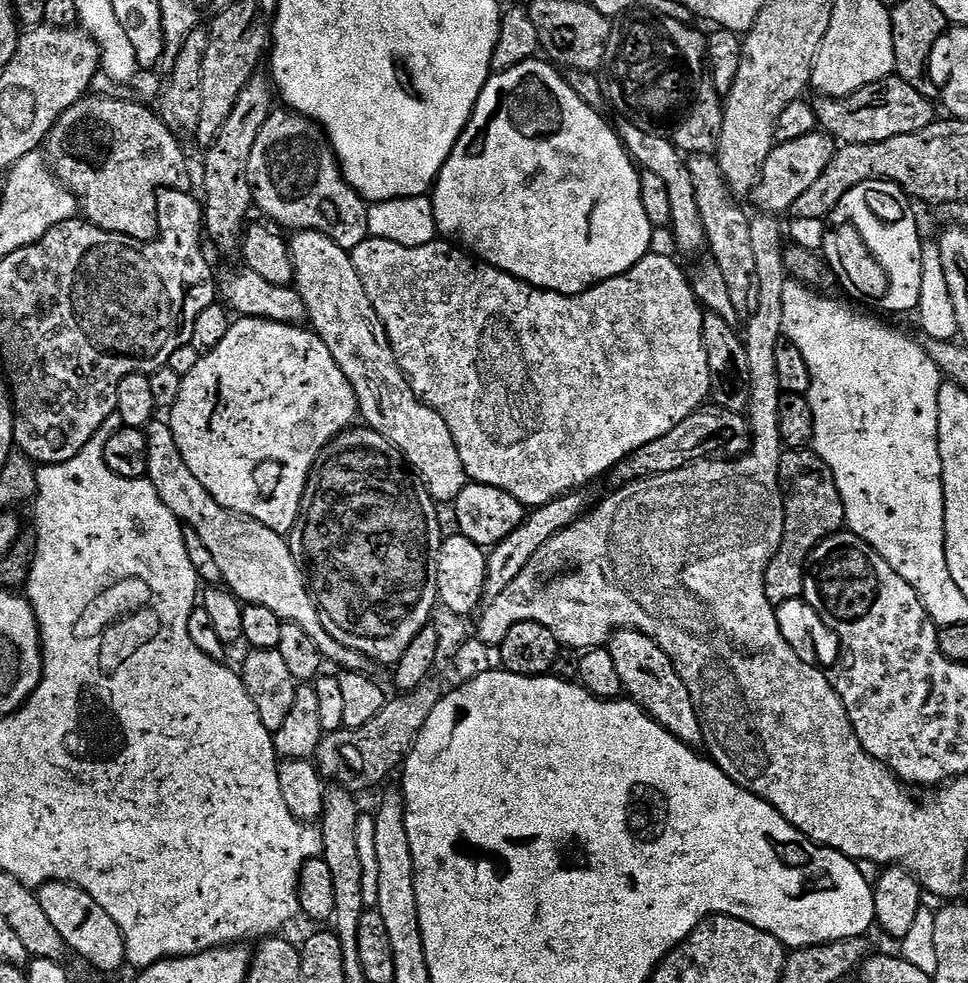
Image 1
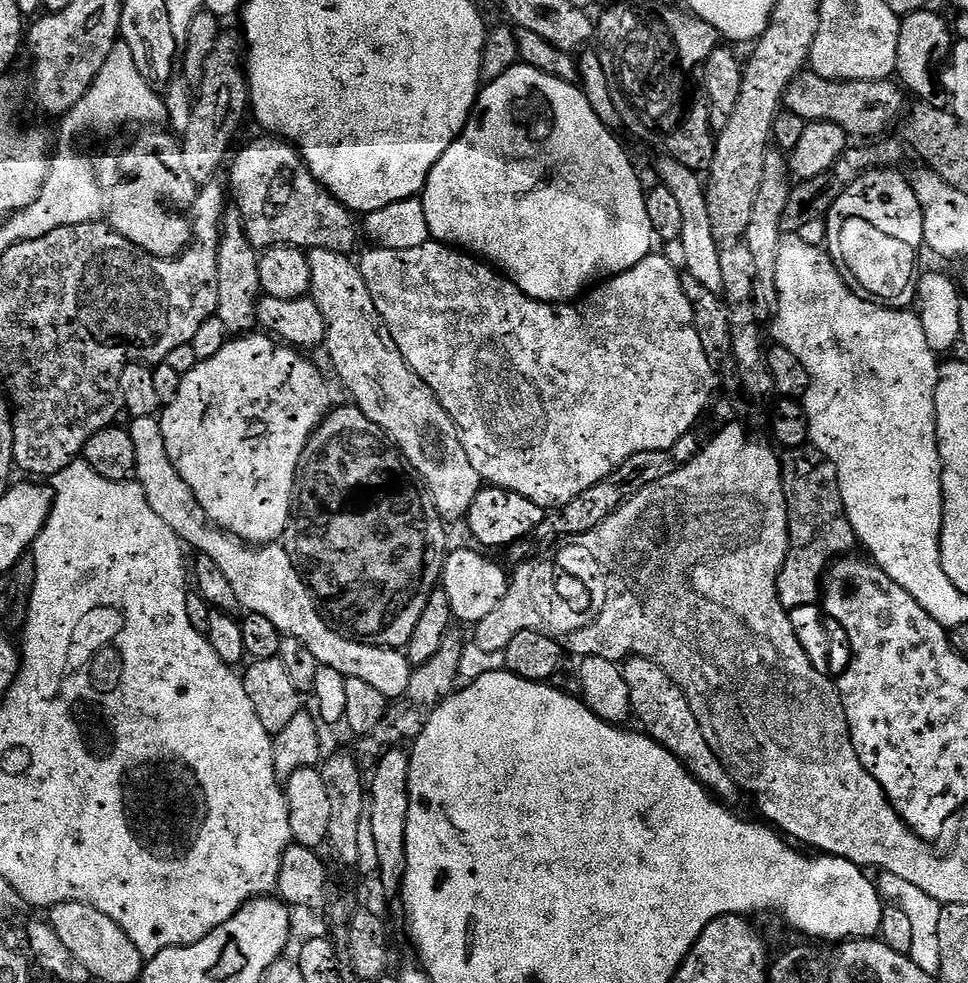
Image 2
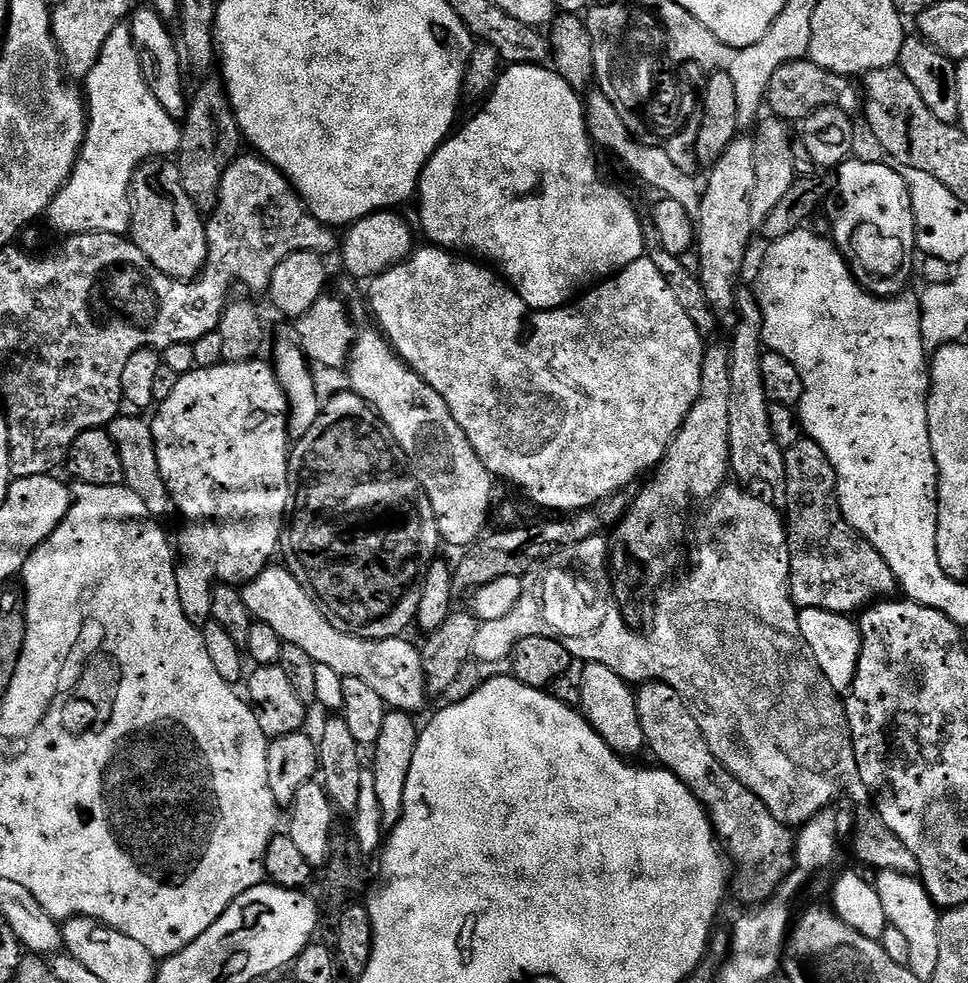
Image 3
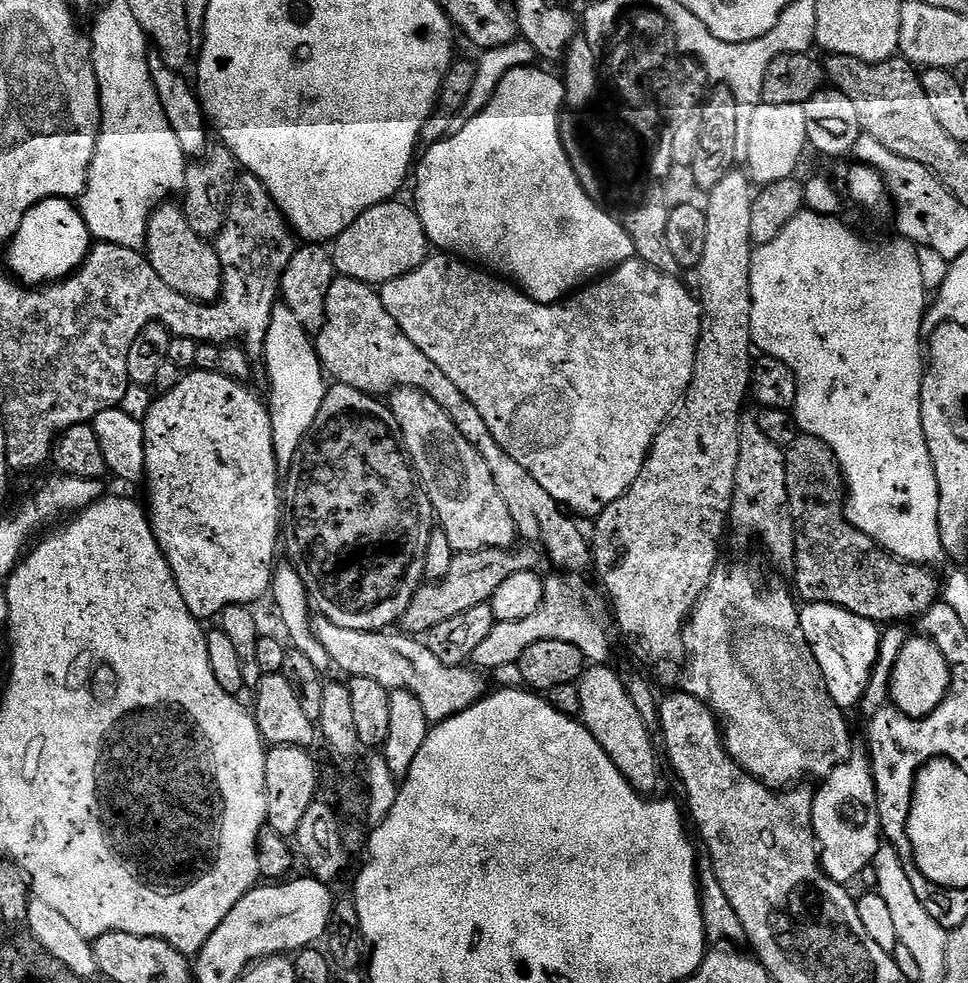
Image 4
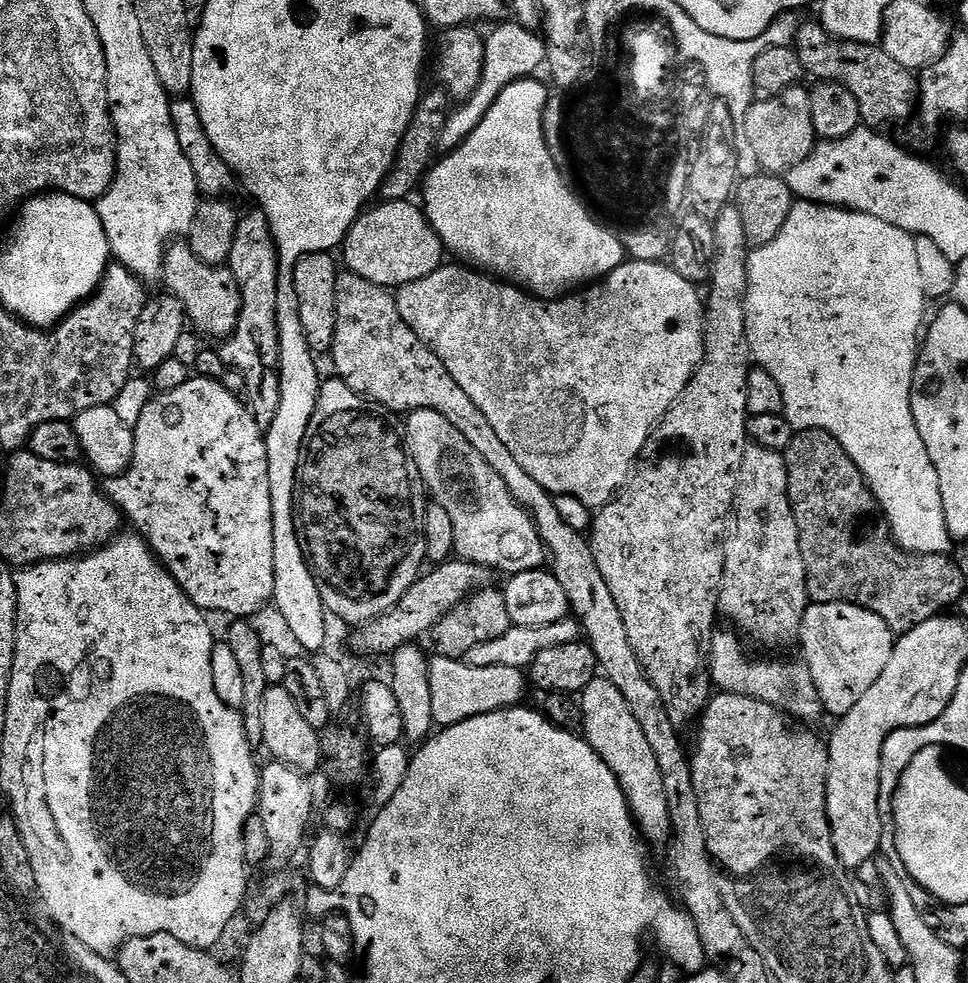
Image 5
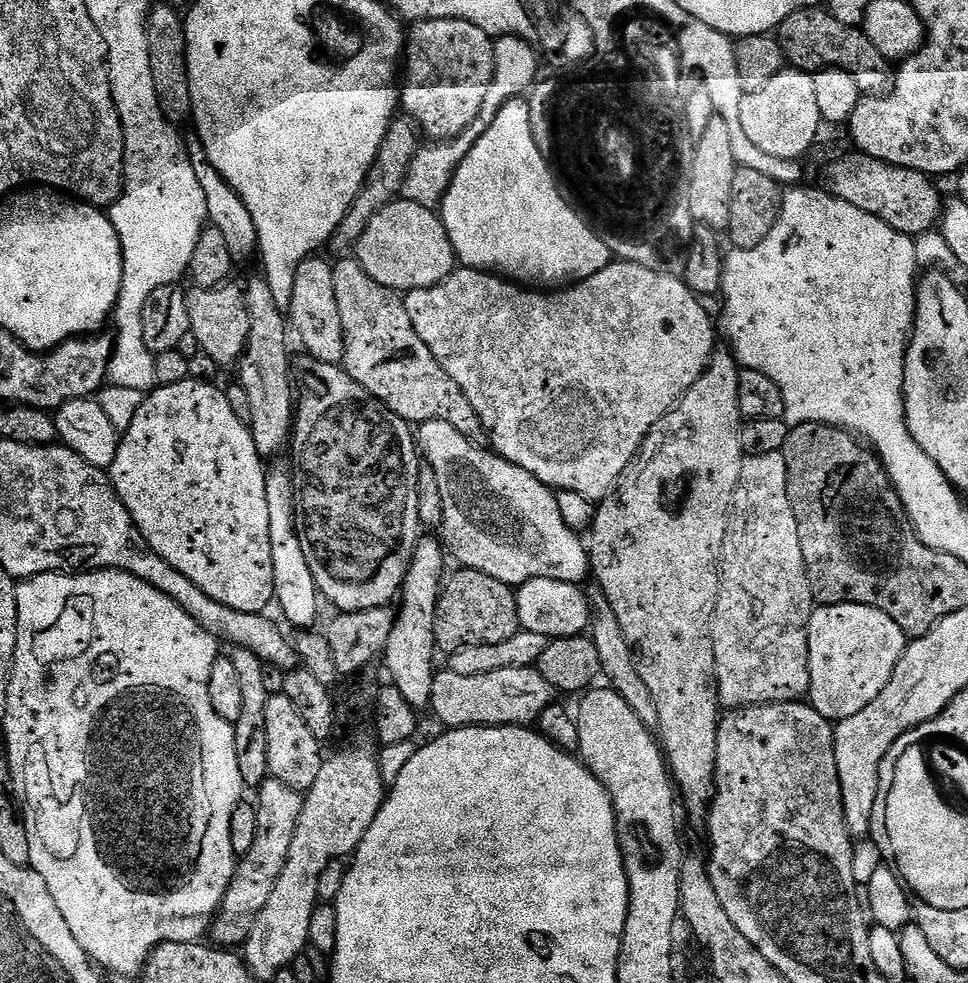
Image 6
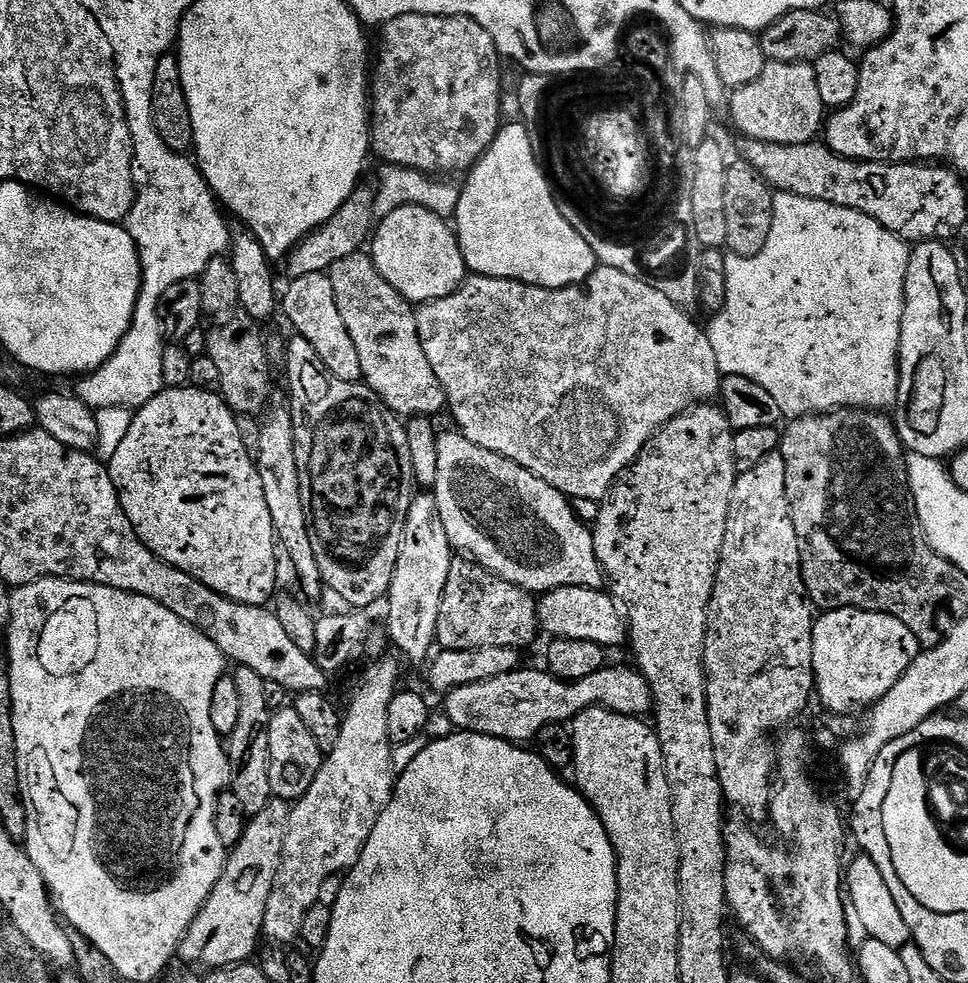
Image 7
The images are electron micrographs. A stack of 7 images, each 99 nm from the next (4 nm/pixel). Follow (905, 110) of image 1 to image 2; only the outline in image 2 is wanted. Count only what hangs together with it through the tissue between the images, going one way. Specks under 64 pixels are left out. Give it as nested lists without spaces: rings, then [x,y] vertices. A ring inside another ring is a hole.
[[[805,70],[788,84],[784,92],[783,107],[806,122],[834,122],[834,126],[842,126],[849,137],[876,138],[884,134],[879,132],[886,131],[896,119],[896,123],[901,119],[905,111],[904,96],[906,97],[905,89],[891,79],[827,80],[817,72]]]

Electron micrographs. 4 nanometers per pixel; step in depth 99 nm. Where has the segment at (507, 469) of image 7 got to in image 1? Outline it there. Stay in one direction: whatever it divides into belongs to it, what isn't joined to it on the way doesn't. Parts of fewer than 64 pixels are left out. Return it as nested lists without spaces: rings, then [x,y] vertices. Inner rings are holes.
[[[312,230],[292,232],[288,249],[294,262],[294,286],[298,294],[302,294],[304,309],[308,311],[307,323],[312,331],[318,334],[318,338],[326,342],[326,350],[334,354],[334,362],[338,362],[342,374],[346,374],[360,404],[359,415],[363,423],[375,432],[381,432],[402,453],[407,467],[415,473],[420,485],[432,495],[437,505],[451,505],[459,496],[464,495],[464,487],[470,483],[462,466],[462,458],[458,455],[458,446],[454,446],[454,434],[450,434],[450,426],[446,426],[442,414],[423,404],[408,385],[404,371],[401,370],[398,358],[390,346],[386,326],[382,318],[378,318],[370,302],[370,294],[366,294],[366,286],[362,286],[358,270],[354,270],[351,251],[326,238],[326,234],[318,234]]]

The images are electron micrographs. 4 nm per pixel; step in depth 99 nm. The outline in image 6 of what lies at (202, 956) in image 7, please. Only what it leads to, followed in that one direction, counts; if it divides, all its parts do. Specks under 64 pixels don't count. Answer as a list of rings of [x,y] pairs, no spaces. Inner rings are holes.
[[[269,778],[259,785],[258,792],[260,792],[260,800],[258,799],[256,804],[258,838],[254,846],[250,846],[250,854],[239,857],[232,885],[228,887],[210,929],[211,939],[216,939],[213,941],[220,946],[243,945],[250,930],[254,930],[254,922],[262,906],[266,906],[270,894],[274,894],[274,886],[278,882],[282,866],[286,866],[290,842],[294,842],[294,830],[298,826],[298,816],[302,814],[304,796],[286,786],[286,782]]]

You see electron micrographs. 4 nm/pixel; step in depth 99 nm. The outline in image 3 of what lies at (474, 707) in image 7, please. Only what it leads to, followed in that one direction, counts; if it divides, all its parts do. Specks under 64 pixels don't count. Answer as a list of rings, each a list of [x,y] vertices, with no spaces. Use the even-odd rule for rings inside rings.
[[[276,567],[265,568],[260,576],[242,588],[246,606],[259,623],[271,626],[285,644],[306,650],[321,669],[329,668],[340,678],[353,676],[369,683],[395,711],[417,714],[427,706],[430,693],[417,645],[412,645],[408,638],[363,640],[338,630],[324,617],[324,611],[312,599],[312,594],[294,579],[287,567]]]

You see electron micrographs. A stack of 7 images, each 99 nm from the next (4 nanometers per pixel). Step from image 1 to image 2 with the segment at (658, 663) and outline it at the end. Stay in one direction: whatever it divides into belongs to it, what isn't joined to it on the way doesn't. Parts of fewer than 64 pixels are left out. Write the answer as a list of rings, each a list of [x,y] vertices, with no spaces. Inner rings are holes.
[[[629,656],[622,664],[626,686],[630,686],[630,702],[632,716],[640,719],[639,727],[653,740],[657,740],[703,788],[708,789],[717,800],[725,805],[735,805],[735,800],[742,796],[730,774],[718,762],[714,750],[706,742],[702,734],[702,726],[698,726],[698,718],[694,718],[694,710],[690,710],[690,702],[680,693],[680,688],[653,660],[641,656]]]

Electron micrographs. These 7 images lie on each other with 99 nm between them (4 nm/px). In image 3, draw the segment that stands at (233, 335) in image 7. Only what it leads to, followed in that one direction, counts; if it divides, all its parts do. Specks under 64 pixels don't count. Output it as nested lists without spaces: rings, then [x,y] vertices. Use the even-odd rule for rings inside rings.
[[[153,158],[144,161],[136,171],[136,177],[132,180],[131,198],[130,239],[132,243],[138,246],[138,250],[142,250],[142,254],[146,254],[146,258],[150,258],[154,267],[162,270],[162,274],[175,280],[195,280],[200,271],[204,269],[204,263],[208,257],[208,230],[205,217],[182,186],[179,163],[172,158]]]

